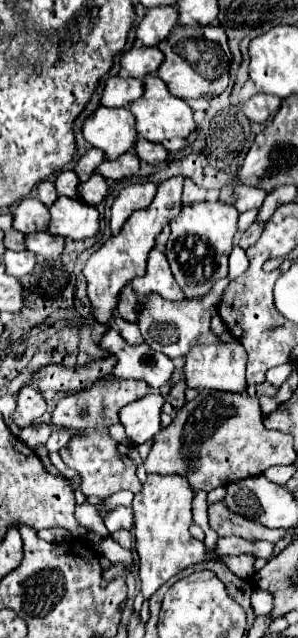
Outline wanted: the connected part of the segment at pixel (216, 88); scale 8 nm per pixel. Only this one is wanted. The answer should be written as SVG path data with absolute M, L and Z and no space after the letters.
M177 25L171 35L161 41L159 49L165 53L165 61L159 67L159 79L163 79L169 91L181 99L197 99L197 97L217 97L229 85L229 67L231 67L231 51L227 45L227 33L219 25L207 27L185 27Z

